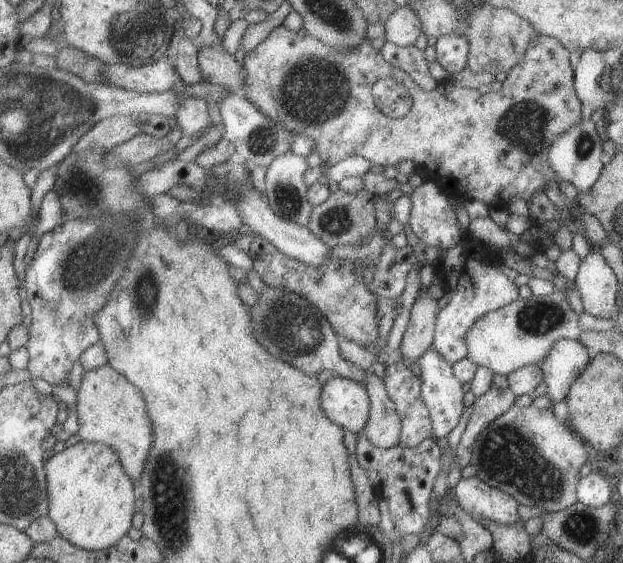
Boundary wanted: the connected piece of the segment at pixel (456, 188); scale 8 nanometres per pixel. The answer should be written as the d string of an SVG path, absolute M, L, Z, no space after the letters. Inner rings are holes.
M280 25L252 52L245 54L246 78L240 90L274 124L284 126L296 136L313 139L315 145L312 150L326 166L353 156L366 158L372 165L380 164L384 168L388 165L396 167L400 162L410 160L417 169L425 169L429 179L436 180L446 193L458 201L480 200L495 205L497 200L508 203L514 198L523 198L530 203L536 190L560 181L549 163L549 150L554 138L582 120L580 100L574 91L570 53L557 38L539 34L530 42L524 58L507 72L500 90L480 94L477 89L454 86L450 80L445 80L432 92L426 92L409 74L388 64L369 39L362 40L356 48L332 48L314 38L304 27L291 31ZM387 76L403 84L412 97L411 110L403 118L388 117L374 104L372 85Z

